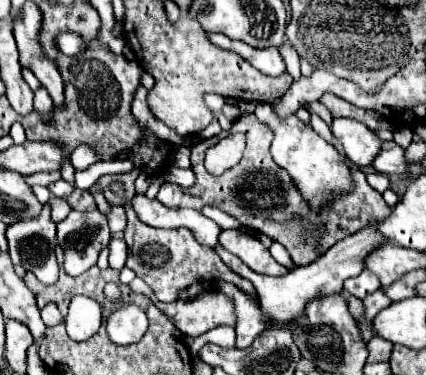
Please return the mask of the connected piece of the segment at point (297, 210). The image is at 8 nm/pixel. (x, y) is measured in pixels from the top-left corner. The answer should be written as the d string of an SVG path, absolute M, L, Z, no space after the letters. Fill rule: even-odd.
M241 115L237 121L233 121L233 127L227 133L221 131L213 139L205 139L191 149L191 169L197 175L195 185L185 189L175 183L163 183L157 193L157 199L165 207L173 207L173 209L191 207L191 209L201 211L207 205L217 207L217 209L237 217L243 223L243 227L253 229L257 233L265 233L273 241L279 241L289 251L295 265L307 265L307 263L315 261L337 241L345 239L347 235L353 235L355 231L363 229L371 221L381 221L391 215L391 209L387 207L383 197L375 189L369 187L365 173L359 169L351 171L353 181L355 181L355 191L351 191L345 197L337 197L337 199L329 201L329 205L321 207L319 211L309 209L307 203L303 201L299 189L295 189L287 171L281 169L273 161L273 157L269 153L271 139L273 139L273 131L267 125L263 125L255 115ZM237 131L245 133L245 137L247 137L247 147L245 147L241 161L219 177L209 175L203 167L205 149L215 145L225 135L237 133Z

